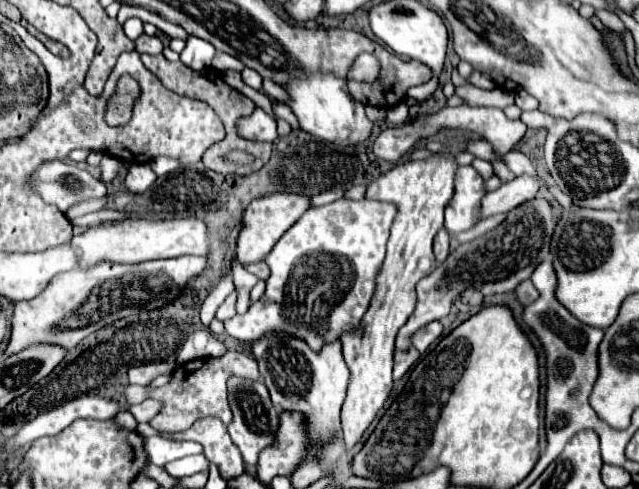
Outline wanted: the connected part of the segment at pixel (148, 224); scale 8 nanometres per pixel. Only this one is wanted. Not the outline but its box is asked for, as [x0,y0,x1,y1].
[72,217,210,269]

